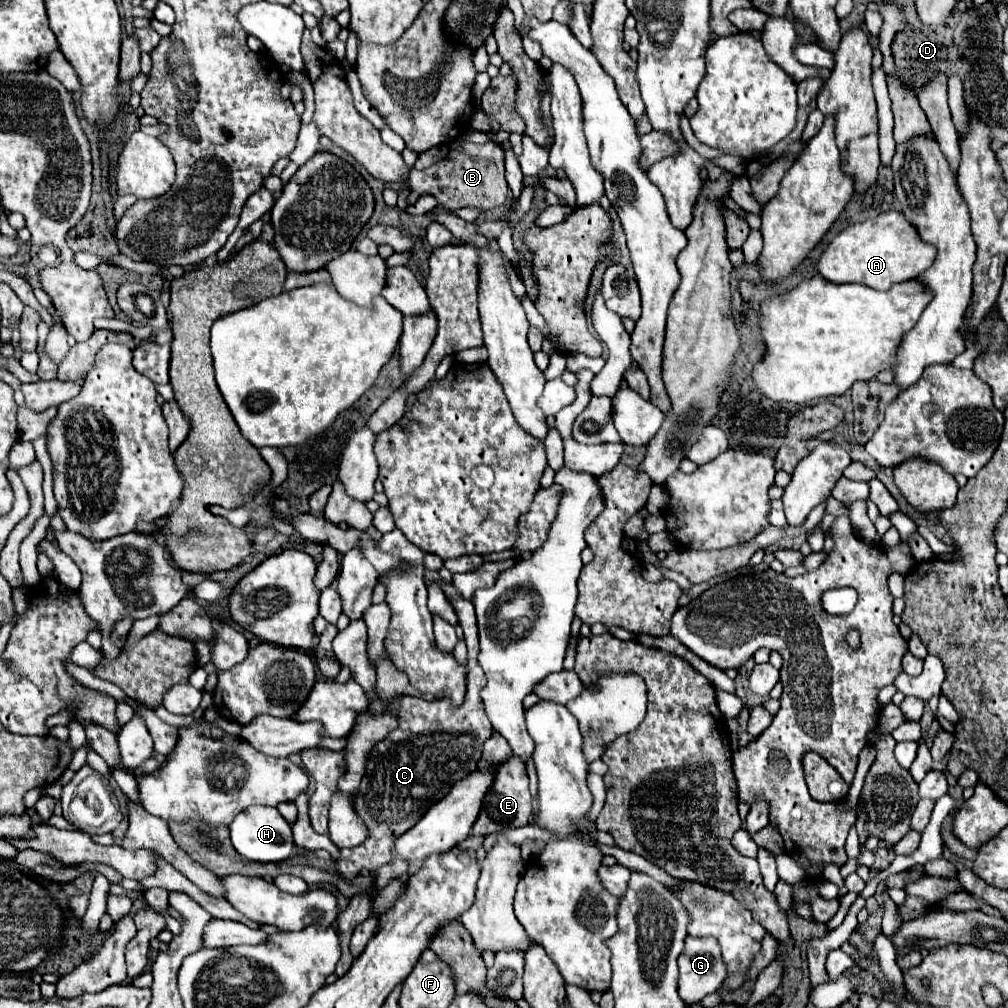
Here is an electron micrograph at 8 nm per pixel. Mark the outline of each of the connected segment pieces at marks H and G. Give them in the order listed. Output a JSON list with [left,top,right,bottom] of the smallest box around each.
[[230,806,294,862],[678,936,728,1004]]

